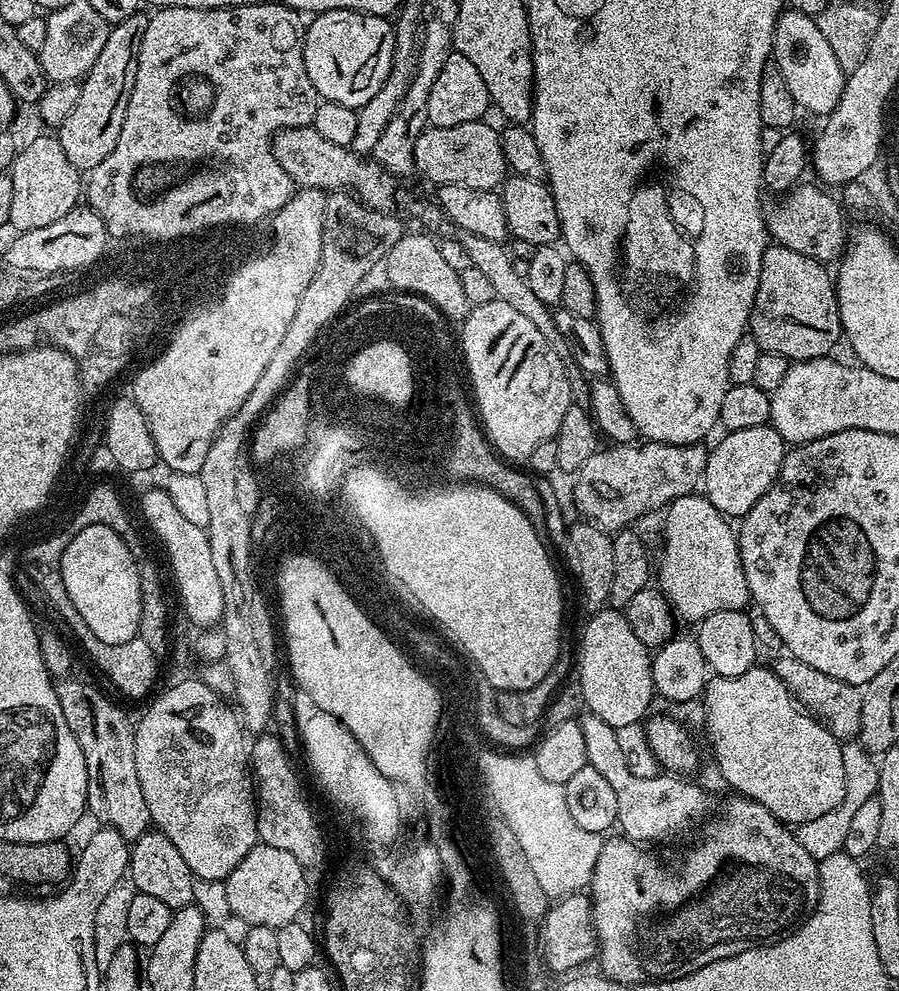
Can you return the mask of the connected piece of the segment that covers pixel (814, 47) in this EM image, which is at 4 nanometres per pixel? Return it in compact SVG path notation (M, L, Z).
M791 10L781 12L772 35L771 59L774 61L774 67L782 74L801 113L809 112L812 116L827 118L834 106L838 106L846 73L842 66L838 66L834 50L830 50L826 38L822 38L822 30L818 30L813 17Z

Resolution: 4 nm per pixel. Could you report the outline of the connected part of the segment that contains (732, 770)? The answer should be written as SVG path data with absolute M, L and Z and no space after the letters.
M757 666L734 678L713 675L705 683L703 700L712 752L721 778L733 788L733 793L766 806L774 818L789 826L814 822L814 818L830 814L842 802L842 794L846 794L846 769L842 766L841 741L797 704L771 667Z

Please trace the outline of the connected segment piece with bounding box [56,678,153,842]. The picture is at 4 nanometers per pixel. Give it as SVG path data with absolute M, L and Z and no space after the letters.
M61 679L56 684L56 693L58 706L62 706L62 714L66 714L66 726L70 726L70 734L78 738L82 758L86 758L87 811L125 842L137 840L153 827L153 822L150 806L146 806L146 798L142 795L142 782L138 782L138 765L134 762L134 720L94 685L72 679Z

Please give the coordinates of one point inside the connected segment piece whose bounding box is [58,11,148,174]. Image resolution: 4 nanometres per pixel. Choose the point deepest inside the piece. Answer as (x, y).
(92, 130)

